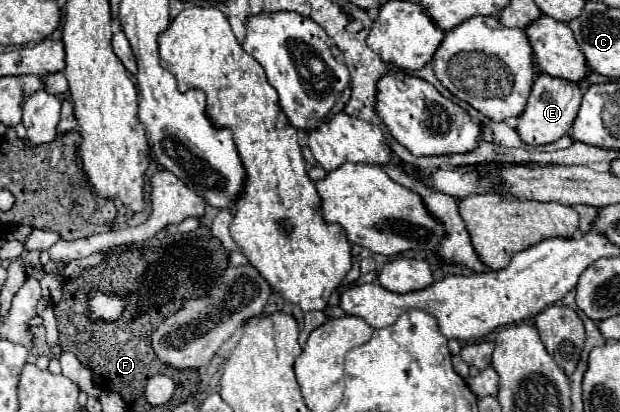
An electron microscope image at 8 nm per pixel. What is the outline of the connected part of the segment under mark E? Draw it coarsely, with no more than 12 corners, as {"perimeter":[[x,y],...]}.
{"perimeter":[[539,74],[517,132],[529,146],[573,126],[581,90]]}

